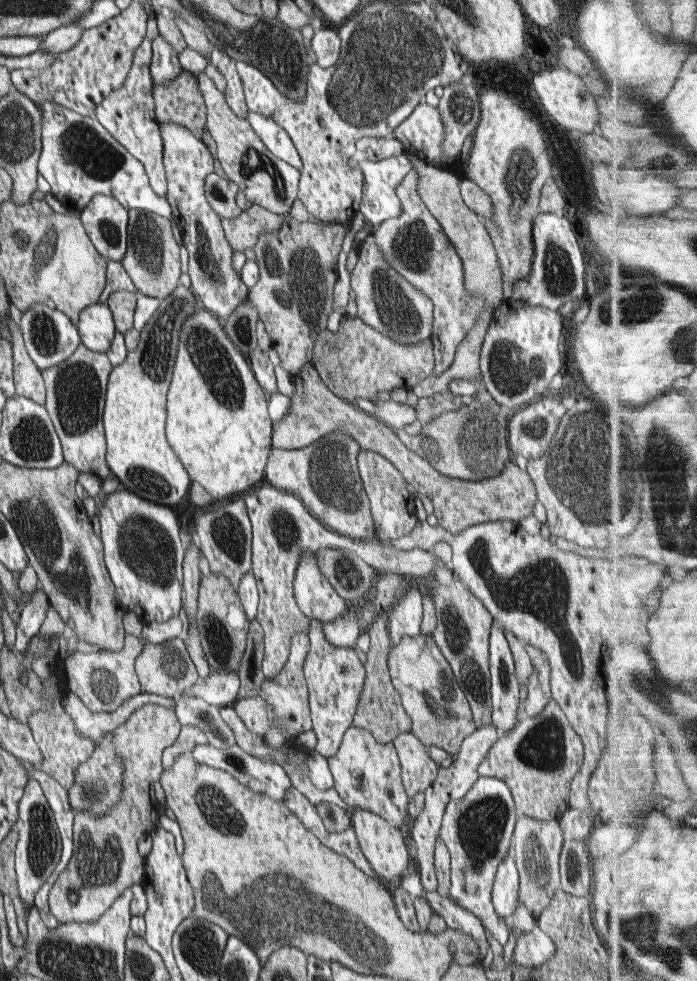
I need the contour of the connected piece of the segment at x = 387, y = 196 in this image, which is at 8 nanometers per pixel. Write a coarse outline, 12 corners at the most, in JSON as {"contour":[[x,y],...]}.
{"contour":[[407,155],[362,168],[359,211],[377,226],[402,214],[396,189],[413,164]]}

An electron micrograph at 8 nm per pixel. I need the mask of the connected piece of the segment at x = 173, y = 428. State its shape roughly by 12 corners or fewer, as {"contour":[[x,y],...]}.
{"contour":[[221,320],[182,324],[167,441],[214,500],[264,481],[268,395]]}

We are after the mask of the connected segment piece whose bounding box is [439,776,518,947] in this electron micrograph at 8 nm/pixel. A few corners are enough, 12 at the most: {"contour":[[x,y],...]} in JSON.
{"contour":[[479,776],[446,806],[450,898],[502,947],[491,894],[518,821],[507,782]]}

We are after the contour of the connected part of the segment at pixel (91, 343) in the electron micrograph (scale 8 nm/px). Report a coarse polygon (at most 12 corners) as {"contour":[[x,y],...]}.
{"contour":[[106,303],[83,308],[81,344],[106,353],[116,334]]}

